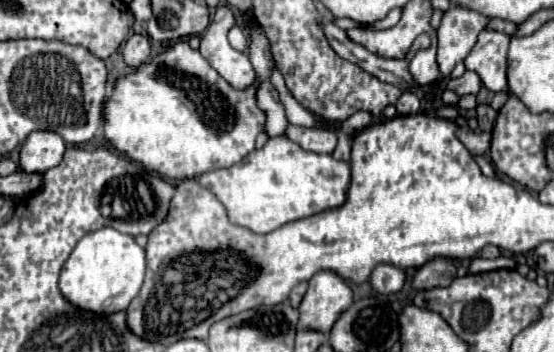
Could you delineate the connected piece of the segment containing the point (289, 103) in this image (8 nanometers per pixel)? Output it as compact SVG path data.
M273 63L273 73L271 73L271 83L273 83L273 87L279 91L279 95L281 95L281 103L283 103L283 107L285 107L285 113L287 113L287 121L291 123L291 125L301 125L301 127L319 127L317 123L315 123L315 119L313 119L313 113L311 111L307 111L291 93L289 93L289 89L287 89L287 85L285 85L285 79L281 77L281 73L279 73L279 69L275 67L275 63Z

